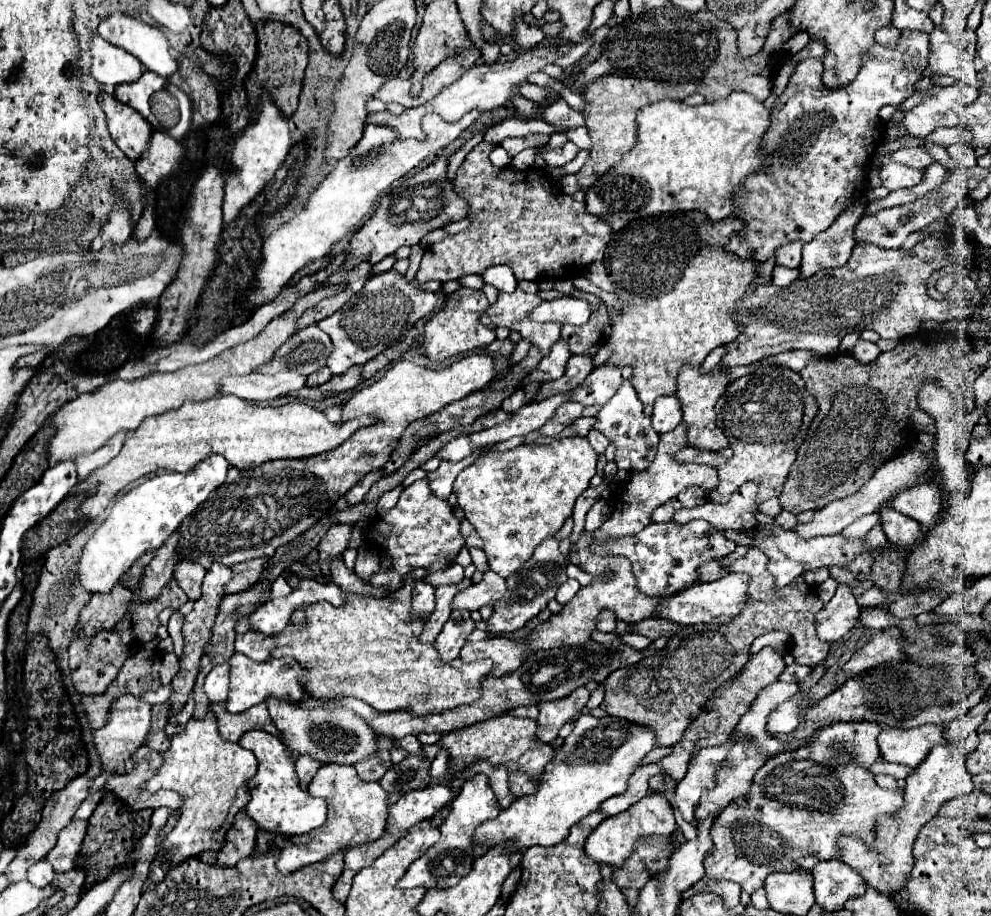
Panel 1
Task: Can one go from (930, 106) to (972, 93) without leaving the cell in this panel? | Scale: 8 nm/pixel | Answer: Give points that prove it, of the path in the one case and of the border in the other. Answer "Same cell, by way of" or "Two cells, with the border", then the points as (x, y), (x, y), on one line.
Same cell, by way of (947, 97)

